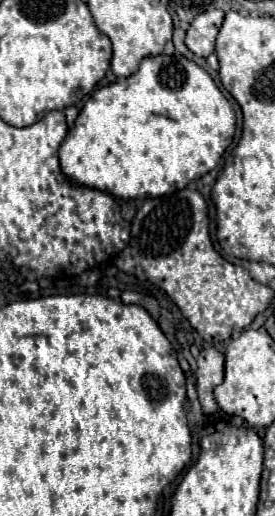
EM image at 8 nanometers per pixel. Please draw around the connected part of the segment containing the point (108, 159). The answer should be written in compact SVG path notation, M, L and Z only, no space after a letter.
M181 54L149 56L129 78L95 90L81 108L73 130L59 150L61 170L75 186L87 186L111 196L155 198L177 192L213 170L235 136L235 112L213 78Z

